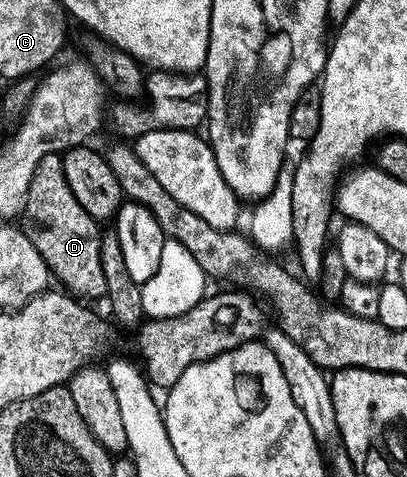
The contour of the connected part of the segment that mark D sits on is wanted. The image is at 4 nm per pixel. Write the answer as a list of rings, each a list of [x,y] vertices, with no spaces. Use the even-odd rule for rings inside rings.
[[[36,168],[28,187],[26,212],[40,223],[41,232],[34,236],[36,249],[54,276],[56,272],[57,278],[64,280],[63,287],[80,298],[103,297],[106,293],[106,274],[102,274],[100,261],[102,232],[96,229],[99,228],[97,221],[92,220],[82,206],[78,206],[78,198],[74,198],[64,172],[56,172],[56,168]]]

